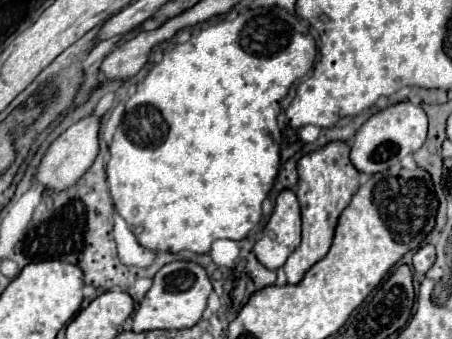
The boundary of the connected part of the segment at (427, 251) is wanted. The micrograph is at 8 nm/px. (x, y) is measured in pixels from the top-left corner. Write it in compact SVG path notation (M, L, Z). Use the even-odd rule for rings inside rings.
M426 244L426 246L418 248L416 254L414 254L414 272L418 276L424 276L432 268L434 258L436 258L436 250L434 250L432 244Z

